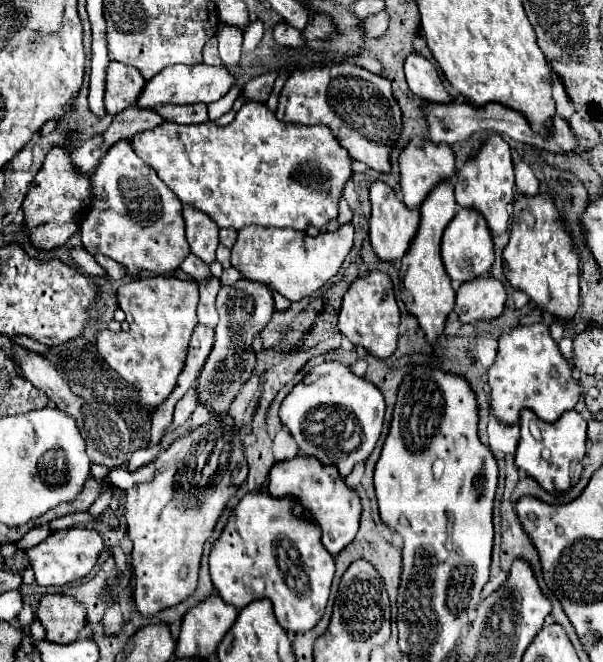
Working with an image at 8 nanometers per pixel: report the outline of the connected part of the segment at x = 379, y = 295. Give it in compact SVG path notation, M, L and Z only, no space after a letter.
M370 272L364 278L352 282L350 290L344 296L342 310L338 316L338 330L354 344L368 350L372 356L384 360L396 350L398 342L398 326L400 326L400 310L394 298L392 282L384 272Z

